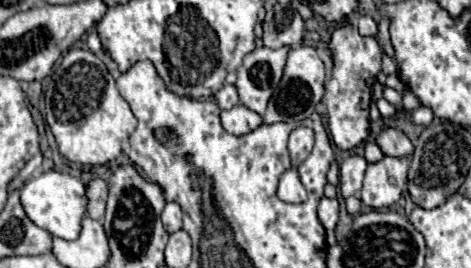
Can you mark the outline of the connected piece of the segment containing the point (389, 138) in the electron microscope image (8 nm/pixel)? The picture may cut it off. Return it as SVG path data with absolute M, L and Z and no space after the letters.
M386 128L386 130L382 130L380 136L376 138L376 144L380 146L380 150L386 156L408 156L410 158L412 152L414 152L412 142L398 128Z

